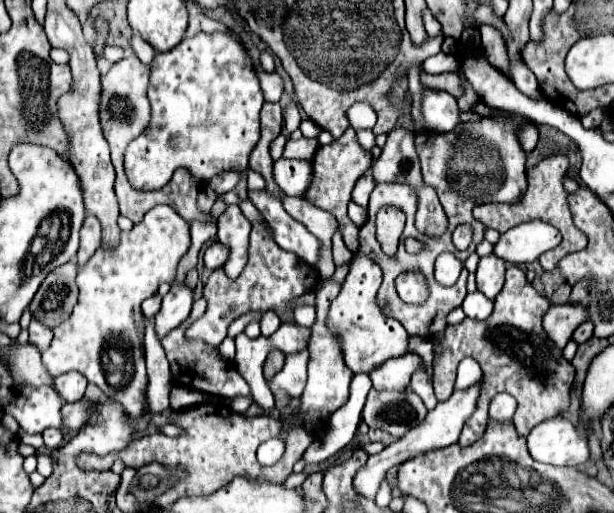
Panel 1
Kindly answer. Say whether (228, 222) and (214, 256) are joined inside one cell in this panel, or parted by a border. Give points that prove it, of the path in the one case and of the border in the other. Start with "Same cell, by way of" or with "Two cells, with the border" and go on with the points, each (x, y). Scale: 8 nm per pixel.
Two cells, with the border (216, 240), (219, 240), (221, 243), (224, 243), (226, 246), (230, 247), (230, 257), (223, 268)

